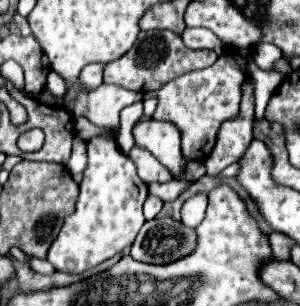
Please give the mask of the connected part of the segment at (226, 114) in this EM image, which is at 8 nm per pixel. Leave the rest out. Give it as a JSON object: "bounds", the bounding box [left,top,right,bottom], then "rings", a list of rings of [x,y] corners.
{"bounds":[144,56,244,162],"rings":[[[220,56],[212,66],[202,68],[202,70],[194,70],[194,72],[186,72],[178,78],[174,78],[172,82],[168,82],[164,88],[144,94],[146,98],[156,94],[158,98],[158,108],[154,112],[156,120],[164,120],[164,122],[172,122],[178,126],[180,134],[182,134],[182,156],[184,162],[192,162],[192,160],[206,160],[216,144],[216,134],[222,122],[232,120],[238,116],[240,112],[240,84],[242,84],[242,76],[244,70],[240,68],[240,64],[236,62],[234,56]]]}

